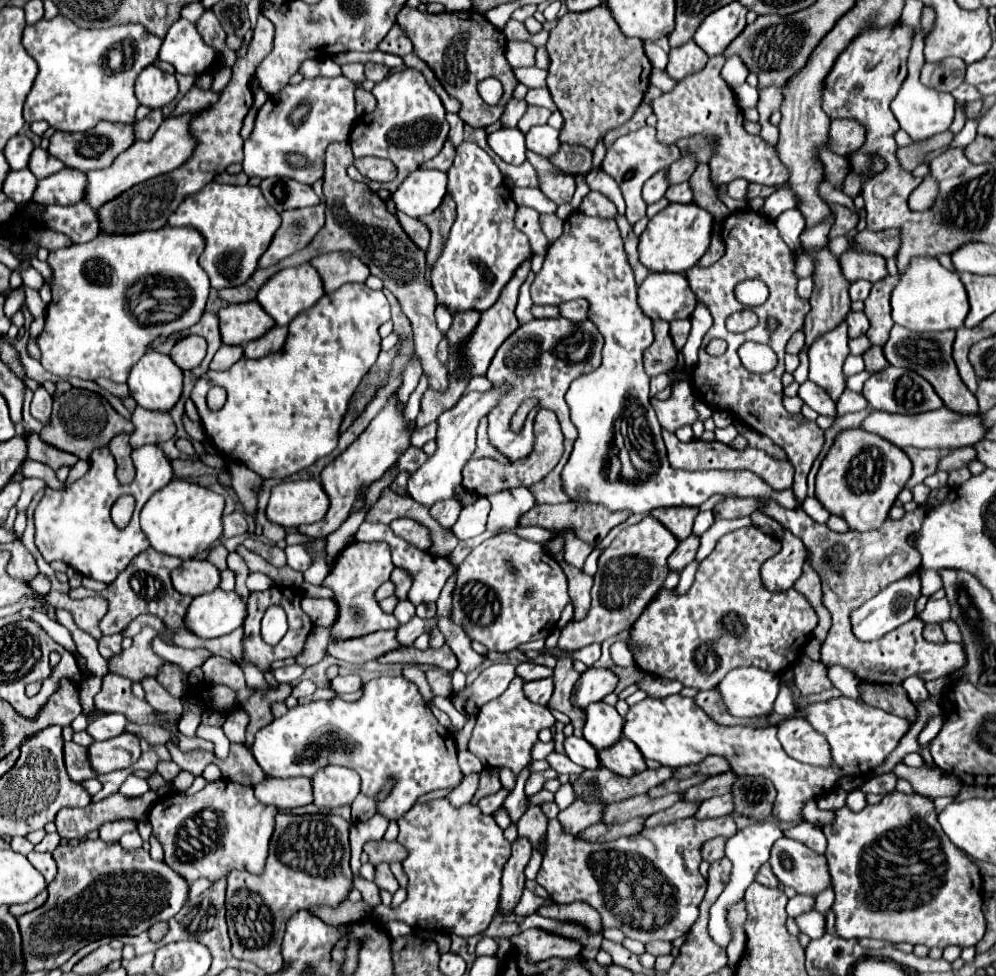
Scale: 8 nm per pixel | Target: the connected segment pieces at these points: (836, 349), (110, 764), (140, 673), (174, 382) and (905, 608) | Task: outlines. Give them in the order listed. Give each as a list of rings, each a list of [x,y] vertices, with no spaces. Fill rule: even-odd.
[[[846,322],[838,324],[832,332],[818,336],[818,340],[808,348],[810,380],[822,386],[832,400],[838,400],[846,388],[846,378],[842,374],[844,360],[850,354],[846,328]]]
[[[122,732],[112,740],[94,742],[88,748],[88,758],[98,774],[130,768],[140,758],[140,738],[132,732]]]
[[[144,628],[138,636],[134,636],[134,642],[128,650],[122,650],[118,656],[112,656],[108,660],[110,672],[126,676],[132,682],[140,682],[146,676],[156,676],[156,668],[164,660],[150,650],[154,636],[156,632],[152,628]]]
[[[160,352],[144,354],[134,364],[128,388],[138,406],[154,412],[170,412],[182,394],[184,372],[174,360]]]
[[[916,568],[910,576],[906,576],[904,580],[896,580],[894,584],[886,586],[874,598],[870,598],[866,604],[862,604],[858,610],[852,612],[852,630],[860,640],[864,640],[864,642],[878,640],[884,634],[892,632],[894,628],[906,624],[908,620],[912,620],[916,616],[914,604],[922,596],[920,594],[920,572],[922,572],[922,568]]]

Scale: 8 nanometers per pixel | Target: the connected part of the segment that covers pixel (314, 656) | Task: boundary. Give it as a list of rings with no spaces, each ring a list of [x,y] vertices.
[[[314,626],[312,632],[308,634],[306,646],[302,650],[302,654],[296,656],[296,664],[304,668],[318,664],[324,656],[326,656],[326,648],[330,642],[330,632],[324,626]]]

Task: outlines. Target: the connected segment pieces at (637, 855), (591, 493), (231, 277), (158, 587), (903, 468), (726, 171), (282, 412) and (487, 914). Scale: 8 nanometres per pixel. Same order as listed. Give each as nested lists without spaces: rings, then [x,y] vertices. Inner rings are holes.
[[[730,816],[712,818],[712,820],[696,820],[686,818],[674,824],[644,828],[636,836],[618,838],[606,844],[590,844],[578,840],[576,836],[568,836],[562,832],[558,820],[548,822],[548,840],[542,866],[538,870],[536,882],[550,894],[556,904],[570,904],[576,900],[588,902],[602,916],[604,928],[618,928],[628,938],[640,940],[644,944],[654,940],[676,940],[686,934],[692,924],[698,920],[700,902],[706,894],[706,880],[702,878],[698,866],[702,862],[700,848],[706,840],[716,836],[732,836],[738,828]]]
[[[574,212],[564,222],[564,234],[548,248],[542,270],[532,284],[534,304],[562,304],[576,298],[590,302],[588,318],[598,326],[604,336],[602,364],[580,378],[576,378],[568,392],[566,404],[570,408],[572,424],[578,430],[574,450],[562,468],[562,492],[580,506],[598,504],[612,512],[652,512],[662,506],[700,506],[712,494],[724,494],[734,498],[766,498],[784,508],[796,508],[794,494],[790,490],[772,490],[760,476],[748,470],[674,470],[668,464],[662,428],[648,396],[648,382],[642,368],[644,350],[652,344],[652,320],[640,310],[636,302],[636,280],[628,262],[624,240],[616,226],[616,220],[590,218]],[[616,424],[634,424],[636,444],[644,444],[644,462],[650,468],[640,470],[642,478],[624,484],[624,480],[604,480],[600,476],[600,464],[608,460],[608,448],[612,446]]]
[[[210,182],[200,192],[188,196],[168,218],[170,226],[192,226],[206,238],[200,266],[206,270],[210,284],[216,290],[240,286],[254,274],[258,260],[270,246],[280,222],[280,214],[268,206],[260,188],[218,182]]]
[[[148,548],[144,552],[140,552],[130,564],[128,568],[102,592],[94,592],[94,590],[88,590],[88,588],[76,588],[76,590],[70,590],[68,596],[72,598],[86,598],[86,596],[94,596],[94,594],[100,594],[104,596],[110,606],[108,606],[108,614],[102,618],[100,622],[100,630],[102,634],[120,634],[126,630],[126,626],[138,616],[138,614],[144,614],[144,612],[150,612],[154,616],[158,616],[168,634],[164,638],[166,644],[172,644],[172,634],[176,630],[186,630],[184,626],[184,616],[186,616],[186,610],[192,602],[192,596],[184,596],[180,592],[176,592],[176,588],[172,586],[172,580],[170,580],[170,572],[174,568],[178,568],[182,562],[176,560],[174,556],[164,556],[160,552],[156,552],[154,548]],[[134,576],[134,582],[140,582],[140,584],[134,584],[134,590],[130,586],[130,580]]]
[[[852,428],[838,434],[834,446],[824,458],[816,474],[816,498],[830,514],[842,518],[850,530],[870,532],[884,524],[910,476],[912,462],[900,448],[878,436],[860,432],[860,428]]]
[[[712,56],[702,72],[698,72],[696,76],[688,76],[688,80],[680,82],[672,92],[666,92],[652,102],[654,114],[658,116],[658,142],[672,144],[680,138],[690,136],[712,138],[714,156],[710,158],[708,166],[714,184],[720,186],[736,178],[744,178],[748,182],[758,182],[766,186],[782,186],[788,180],[788,172],[784,172],[784,166],[776,156],[776,148],[764,144],[760,136],[750,136],[744,130],[738,100],[728,82],[720,76],[724,62],[724,56]]]
[[[344,284],[336,292],[326,294],[312,312],[302,312],[292,320],[284,350],[276,352],[276,356],[264,356],[260,360],[242,358],[230,370],[206,372],[192,390],[192,402],[200,412],[206,436],[214,440],[216,452],[242,462],[262,478],[278,480],[284,480],[312,466],[318,458],[328,456],[338,446],[340,424],[350,398],[380,354],[382,338],[378,328],[386,320],[390,320],[390,304],[384,292],[370,290],[366,284]],[[214,384],[220,384],[228,392],[226,404],[216,412],[206,408],[206,394]]]
[[[436,798],[424,804],[414,804],[400,820],[398,842],[408,850],[408,856],[402,860],[402,868],[408,876],[408,898],[398,908],[374,908],[374,918],[380,924],[390,920],[406,922],[412,928],[450,932],[458,936],[482,934],[498,912],[500,904],[500,878],[506,860],[510,858],[510,842],[504,838],[504,830],[494,822],[492,816],[482,814],[482,810],[468,802],[464,806],[452,806],[448,798]]]

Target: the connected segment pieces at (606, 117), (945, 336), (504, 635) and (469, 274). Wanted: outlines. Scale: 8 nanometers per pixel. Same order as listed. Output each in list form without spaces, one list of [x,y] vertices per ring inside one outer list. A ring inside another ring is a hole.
[[[606,6],[580,14],[566,14],[558,20],[546,42],[550,54],[548,90],[564,116],[560,140],[594,148],[608,130],[626,124],[648,90],[652,64],[644,54],[642,40],[628,38]]]
[[[894,326],[890,330],[888,342],[884,344],[884,356],[886,356],[886,360],[892,366],[902,366],[902,368],[914,370],[916,374],[920,374],[922,378],[926,378],[934,386],[936,394],[942,398],[942,402],[944,402],[944,406],[948,410],[952,410],[956,414],[964,414],[964,416],[976,416],[976,414],[980,414],[976,398],[964,386],[964,382],[962,382],[962,378],[958,374],[958,368],[954,364],[954,358],[952,358],[954,338],[956,338],[956,330],[918,334],[918,332],[910,332],[906,328]]]
[[[498,534],[476,546],[458,566],[450,620],[488,650],[510,652],[524,642],[546,638],[568,604],[566,576],[556,558],[536,542]]]
[[[464,140],[456,146],[454,164],[448,170],[448,192],[456,202],[458,216],[442,256],[432,268],[432,288],[438,304],[446,304],[450,312],[468,308],[484,312],[498,300],[500,290],[532,250],[526,234],[514,226],[518,206],[504,184],[502,172],[478,144]]]

